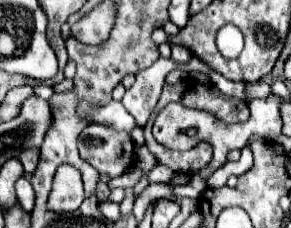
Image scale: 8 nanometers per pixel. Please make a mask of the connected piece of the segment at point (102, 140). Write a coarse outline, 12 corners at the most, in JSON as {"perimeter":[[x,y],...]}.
{"perimeter":[[89,124],[79,154],[97,172],[123,176],[135,162],[125,132]]}

